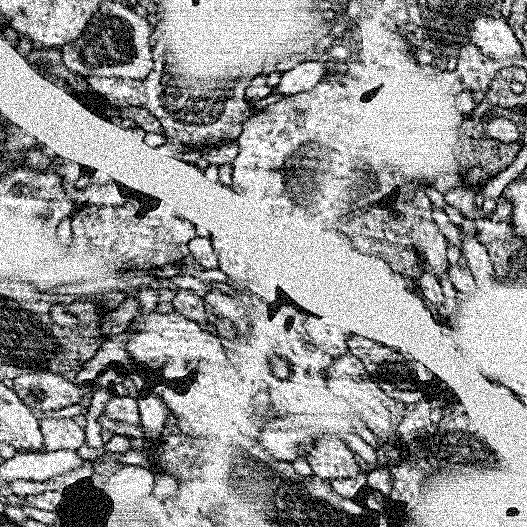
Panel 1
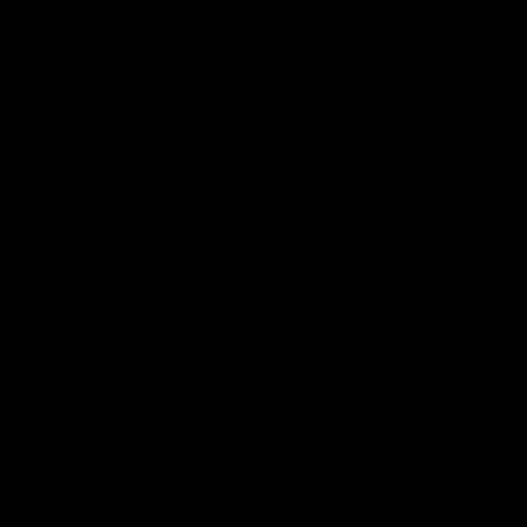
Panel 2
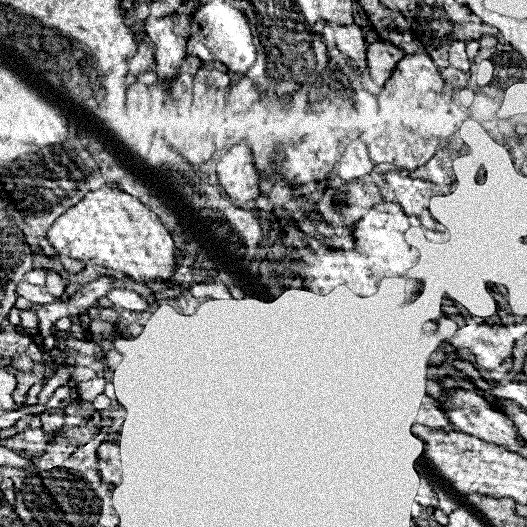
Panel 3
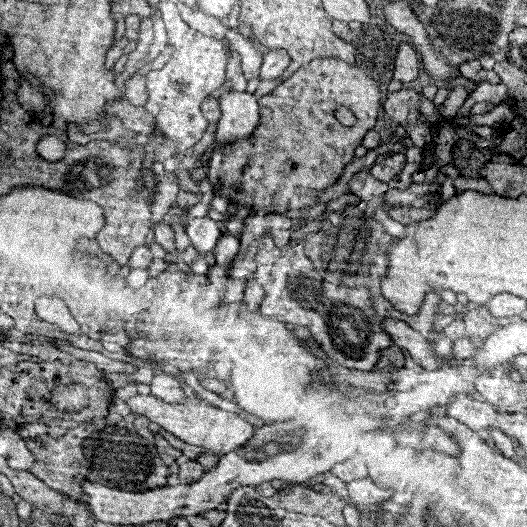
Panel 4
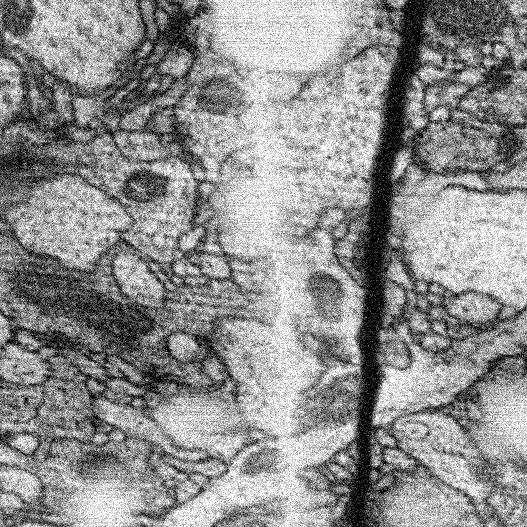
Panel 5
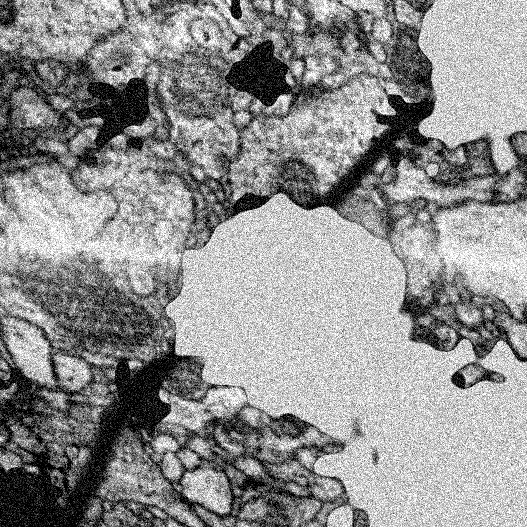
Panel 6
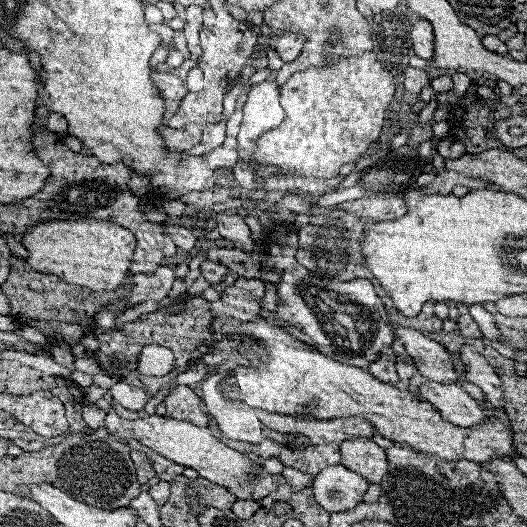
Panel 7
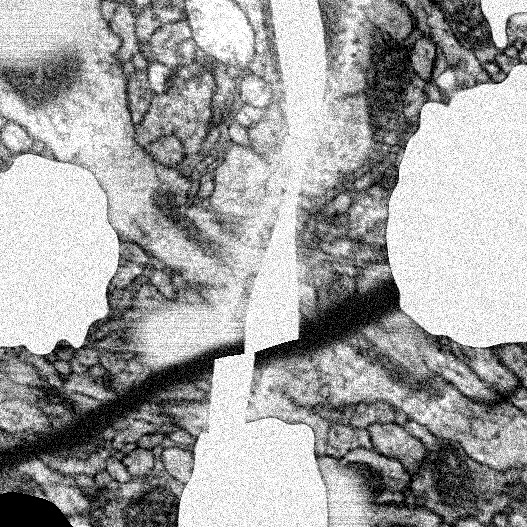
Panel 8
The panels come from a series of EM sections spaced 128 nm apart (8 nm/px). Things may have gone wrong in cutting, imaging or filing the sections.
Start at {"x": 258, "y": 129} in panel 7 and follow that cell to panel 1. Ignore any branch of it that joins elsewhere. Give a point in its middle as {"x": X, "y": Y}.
{"x": 307, "y": 74}

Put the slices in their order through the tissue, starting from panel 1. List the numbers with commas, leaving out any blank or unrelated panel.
1, 6, 5, 4, 7, 8, 3

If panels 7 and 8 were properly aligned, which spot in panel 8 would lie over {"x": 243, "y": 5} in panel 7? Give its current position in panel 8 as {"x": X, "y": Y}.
{"x": 212, "y": 45}

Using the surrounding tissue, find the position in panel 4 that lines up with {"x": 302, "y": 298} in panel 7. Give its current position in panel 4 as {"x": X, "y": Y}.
{"x": 304, "y": 301}

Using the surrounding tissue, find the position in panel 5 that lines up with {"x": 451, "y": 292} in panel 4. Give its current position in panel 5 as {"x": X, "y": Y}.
{"x": 429, "y": 291}

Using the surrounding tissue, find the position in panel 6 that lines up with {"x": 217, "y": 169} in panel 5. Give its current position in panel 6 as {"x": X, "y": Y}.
{"x": 212, "y": 170}

